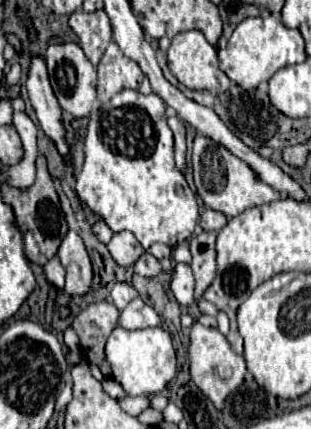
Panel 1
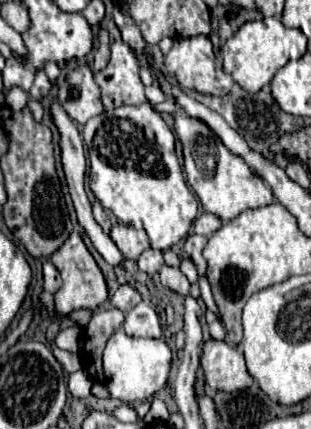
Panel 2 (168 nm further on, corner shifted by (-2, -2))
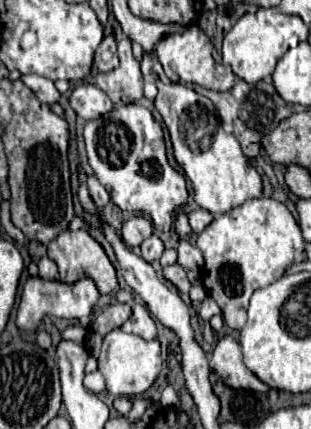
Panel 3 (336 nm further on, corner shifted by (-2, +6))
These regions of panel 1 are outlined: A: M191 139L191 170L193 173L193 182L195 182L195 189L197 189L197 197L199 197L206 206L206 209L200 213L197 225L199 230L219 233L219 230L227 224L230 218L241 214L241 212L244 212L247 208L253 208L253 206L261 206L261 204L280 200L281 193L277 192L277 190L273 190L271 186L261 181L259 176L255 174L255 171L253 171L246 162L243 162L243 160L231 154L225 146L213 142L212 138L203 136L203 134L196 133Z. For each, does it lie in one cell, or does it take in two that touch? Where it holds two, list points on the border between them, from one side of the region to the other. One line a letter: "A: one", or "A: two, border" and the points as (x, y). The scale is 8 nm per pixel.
A: two, border (206, 208), (216, 209), (228, 219)

